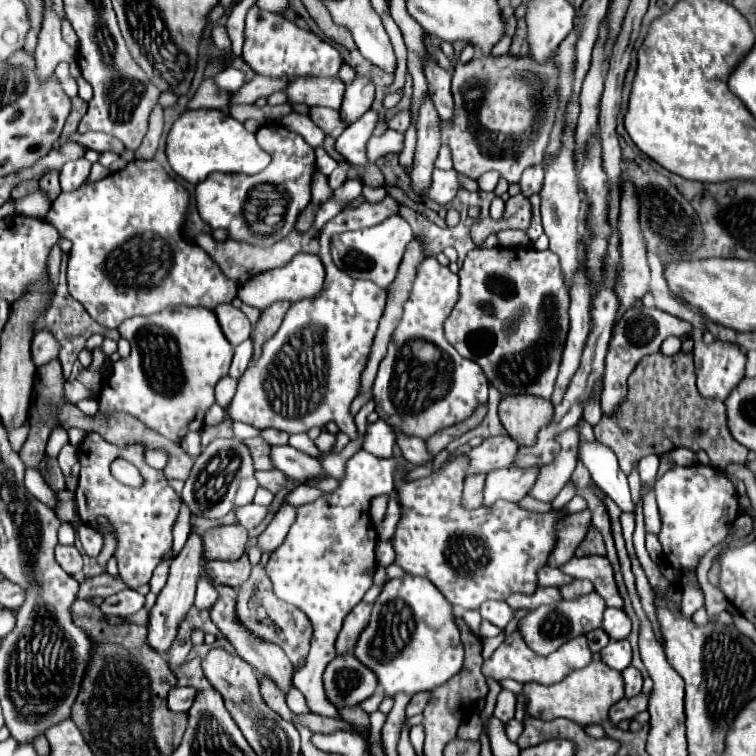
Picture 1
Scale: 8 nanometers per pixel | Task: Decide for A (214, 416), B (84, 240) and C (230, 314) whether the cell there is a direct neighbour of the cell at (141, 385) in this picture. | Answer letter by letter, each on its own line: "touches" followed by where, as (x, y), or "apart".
A: touches (206, 413)
B: touches (164, 310)
C: touches (221, 330)

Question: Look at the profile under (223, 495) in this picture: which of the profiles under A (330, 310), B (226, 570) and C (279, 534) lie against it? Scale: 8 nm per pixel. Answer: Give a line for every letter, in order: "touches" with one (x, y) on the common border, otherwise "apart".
A: touches (247, 423)
B: apart
C: apart

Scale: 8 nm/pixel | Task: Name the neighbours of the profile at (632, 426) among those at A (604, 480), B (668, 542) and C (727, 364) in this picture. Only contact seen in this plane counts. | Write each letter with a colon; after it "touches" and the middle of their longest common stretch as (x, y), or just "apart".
A: touches (614, 454)
B: touches (717, 468)
C: touches (696, 384)

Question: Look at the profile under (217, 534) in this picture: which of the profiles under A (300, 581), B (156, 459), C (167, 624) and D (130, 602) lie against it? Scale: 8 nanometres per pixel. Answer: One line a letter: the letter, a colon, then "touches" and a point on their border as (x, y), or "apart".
A: apart
B: apart
C: touches (202, 549)
D: apart

